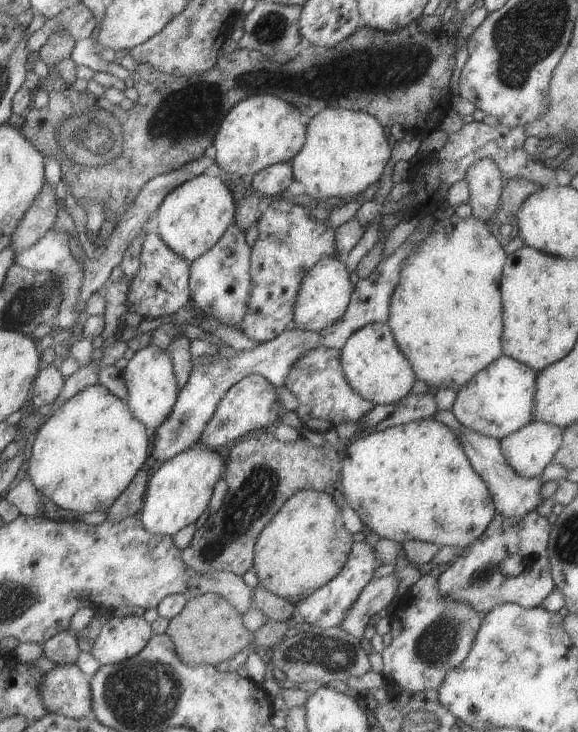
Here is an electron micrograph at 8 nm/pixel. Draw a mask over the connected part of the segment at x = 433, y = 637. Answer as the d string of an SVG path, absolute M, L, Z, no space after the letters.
M421 574L419 580L403 593L399 608L391 614L391 641L389 645L384 646L380 653L383 666L379 673L384 682L388 686L396 686L408 694L419 694L423 690L437 690L447 671L459 666L466 659L473 646L480 620L481 615L477 614L469 604L453 602L453 600L441 596L437 590L436 578L429 574Z

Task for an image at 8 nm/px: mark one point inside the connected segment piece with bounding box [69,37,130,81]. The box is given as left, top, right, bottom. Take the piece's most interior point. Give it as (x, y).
(85, 51)

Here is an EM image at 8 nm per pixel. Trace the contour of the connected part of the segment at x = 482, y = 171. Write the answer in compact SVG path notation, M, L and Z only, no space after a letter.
M491 158L476 160L465 171L464 179L468 186L468 204L472 208L472 215L488 225L497 212L503 190L504 180L497 165Z

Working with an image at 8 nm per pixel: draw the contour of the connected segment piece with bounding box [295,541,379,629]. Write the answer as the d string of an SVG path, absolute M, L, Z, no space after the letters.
M353 541L347 560L341 567L339 574L326 582L319 590L314 590L313 594L309 594L307 598L302 598L295 603L296 617L303 621L305 627L313 627L314 625L322 629L339 627L345 612L349 610L349 606L353 606L355 598L359 596L365 584L373 578L373 572L377 567L379 567L379 562L373 556L373 548L365 541Z

